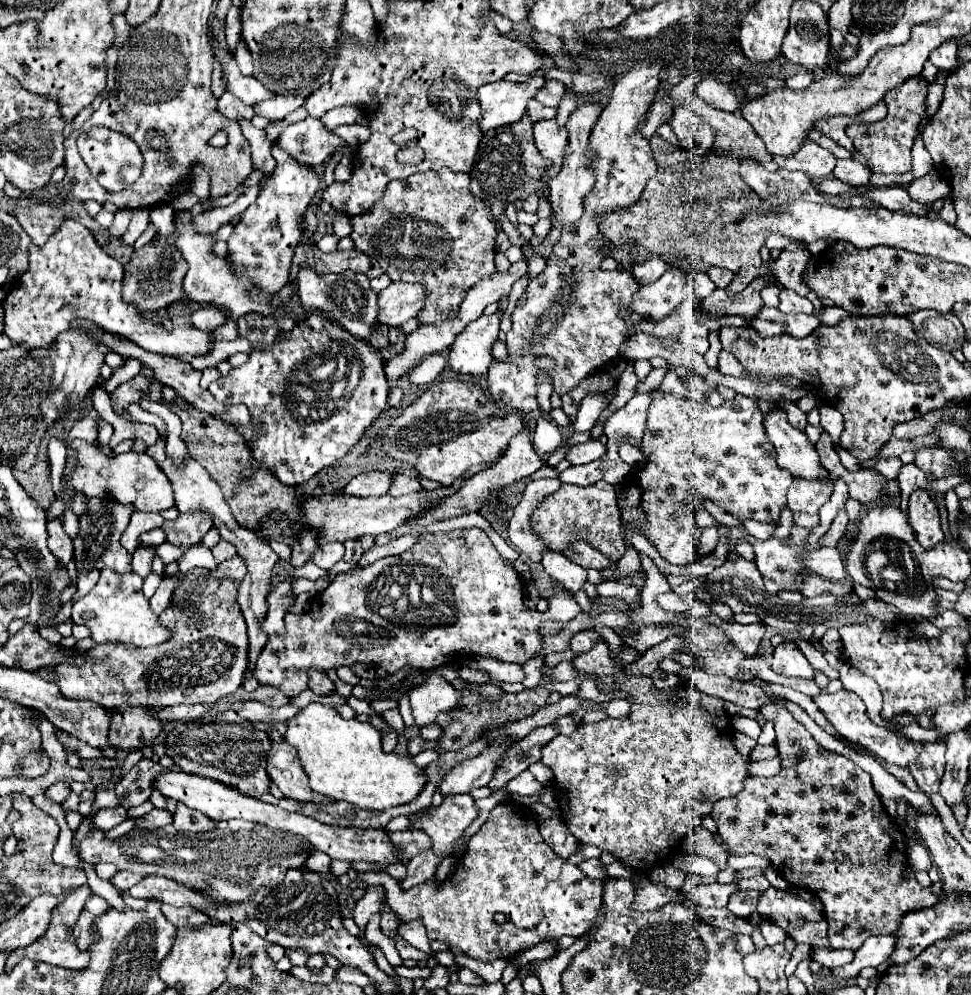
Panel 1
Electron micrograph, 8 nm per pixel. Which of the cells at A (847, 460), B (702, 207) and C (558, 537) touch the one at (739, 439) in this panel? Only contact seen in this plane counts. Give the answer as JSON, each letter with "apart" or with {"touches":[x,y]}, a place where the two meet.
{"A":"apart","B":"apart","C":{"touches":[619,511]}}

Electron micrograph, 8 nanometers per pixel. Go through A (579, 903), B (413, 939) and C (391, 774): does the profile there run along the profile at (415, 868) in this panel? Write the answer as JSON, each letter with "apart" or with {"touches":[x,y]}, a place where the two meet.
{"A":{"touches":[413,886]},"B":"apart","C":"apart"}

